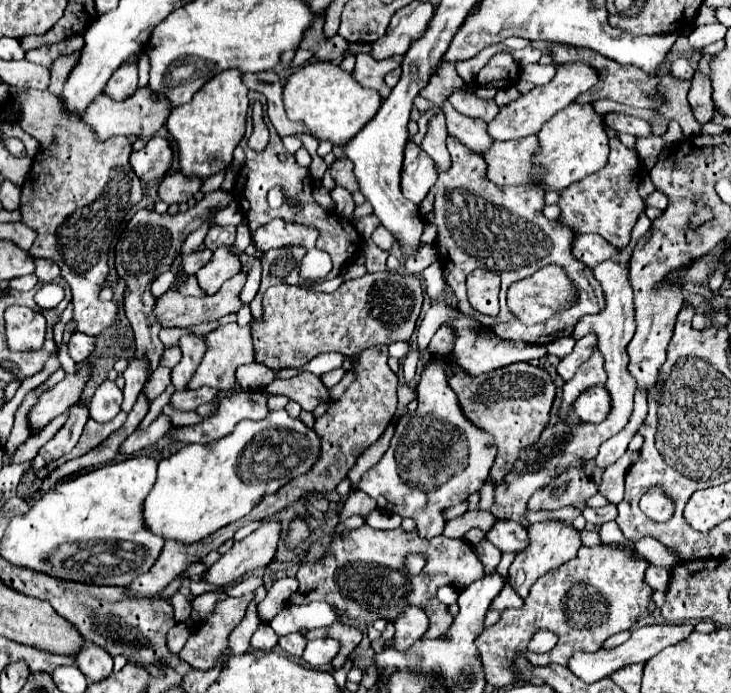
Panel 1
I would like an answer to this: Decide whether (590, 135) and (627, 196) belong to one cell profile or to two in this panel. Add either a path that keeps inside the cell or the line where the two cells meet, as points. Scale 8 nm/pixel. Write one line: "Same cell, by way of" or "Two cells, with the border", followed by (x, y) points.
Two cells, with the border (561, 191), (585, 180), (585, 177), (596, 173), (608, 164), (610, 139)

